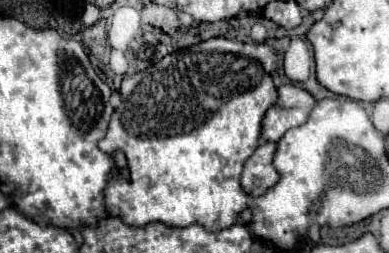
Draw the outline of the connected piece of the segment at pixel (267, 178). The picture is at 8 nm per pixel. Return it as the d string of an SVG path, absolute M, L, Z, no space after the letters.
M264 142L246 160L242 176L240 176L240 184L242 184L242 190L246 194L260 196L278 182L278 172L272 164L274 152L276 152L276 144Z

